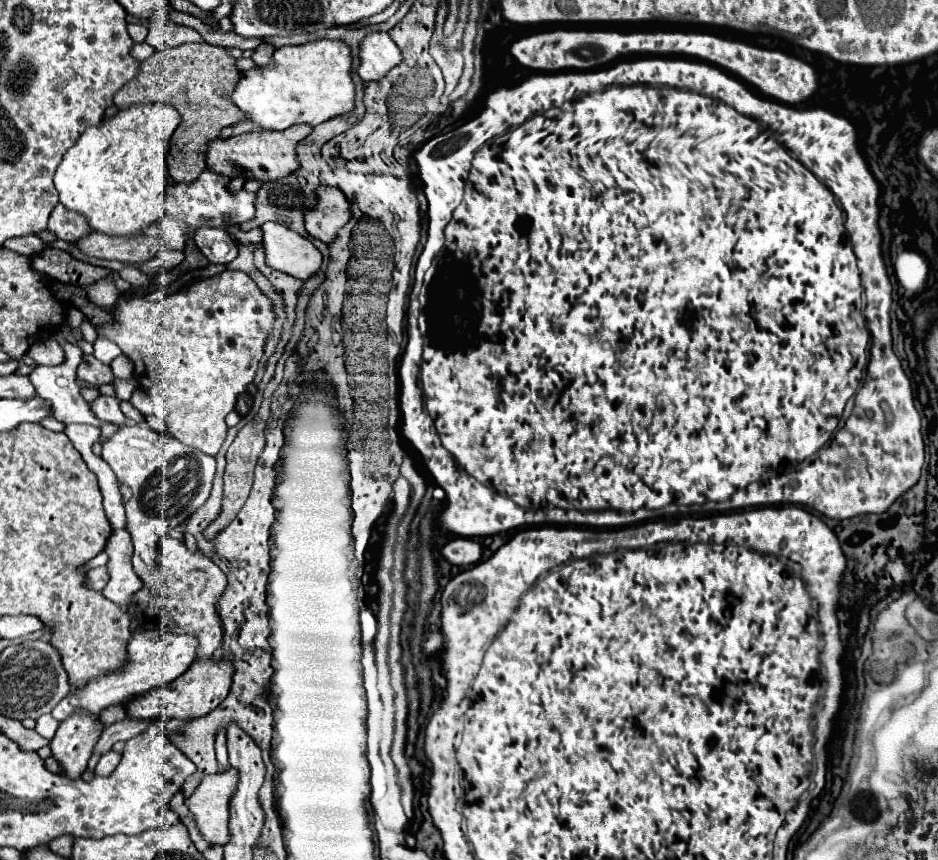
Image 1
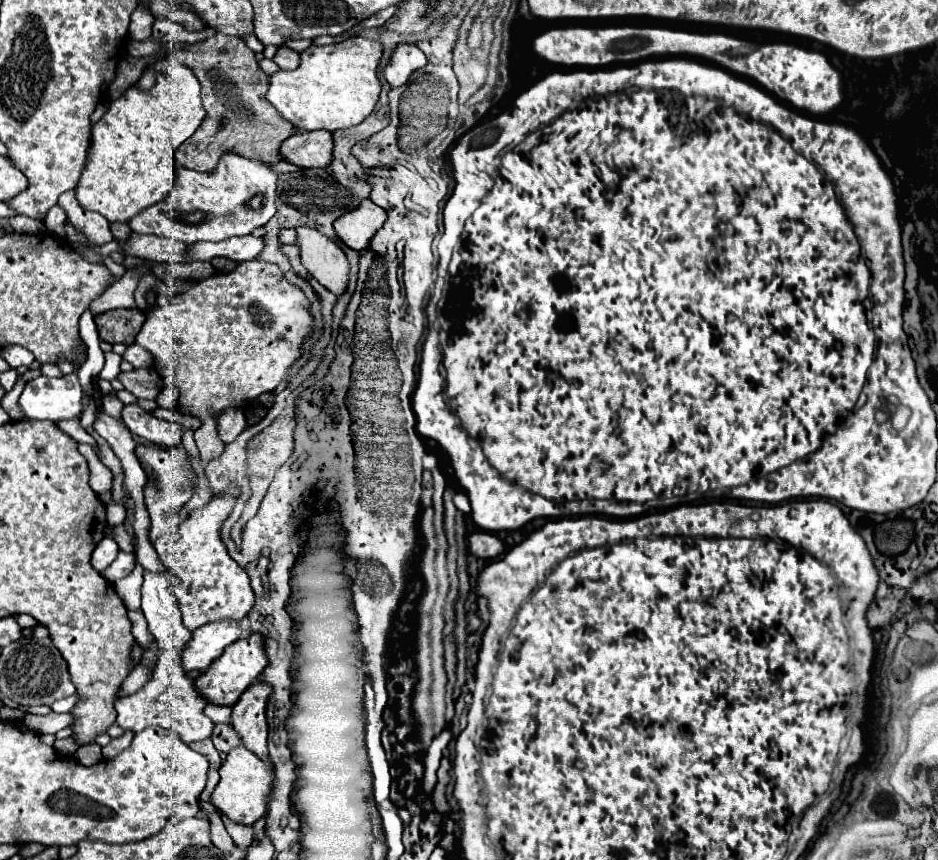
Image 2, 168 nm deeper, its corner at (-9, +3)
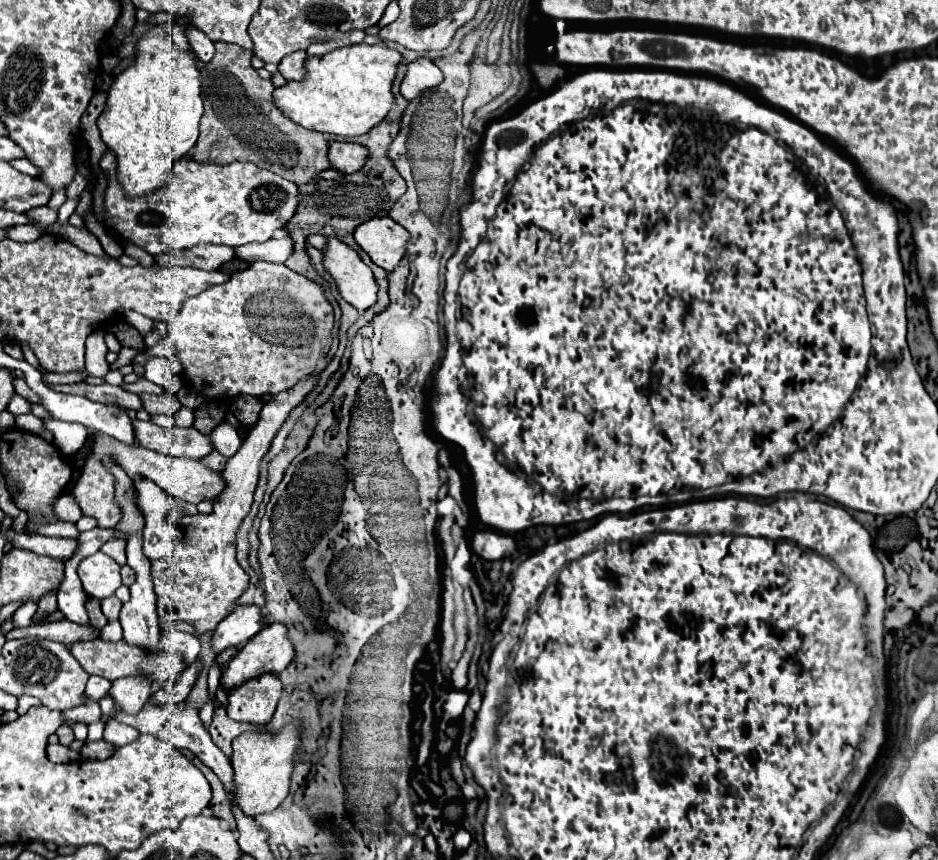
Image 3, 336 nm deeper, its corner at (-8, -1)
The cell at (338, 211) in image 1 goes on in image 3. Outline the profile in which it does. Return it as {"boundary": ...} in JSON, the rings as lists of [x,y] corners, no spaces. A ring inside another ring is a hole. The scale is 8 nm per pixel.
{"boundary":[[[389,216],[371,218],[355,228],[355,242],[383,270],[393,270],[405,254],[409,232]]]}

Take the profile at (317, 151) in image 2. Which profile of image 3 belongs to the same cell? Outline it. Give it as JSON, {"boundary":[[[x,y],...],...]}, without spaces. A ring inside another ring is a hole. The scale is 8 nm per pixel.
{"boundary":[[[329,142],[327,160],[331,160],[331,168],[341,174],[357,172],[363,166],[365,156],[367,156],[367,148],[363,148],[359,144]]]}

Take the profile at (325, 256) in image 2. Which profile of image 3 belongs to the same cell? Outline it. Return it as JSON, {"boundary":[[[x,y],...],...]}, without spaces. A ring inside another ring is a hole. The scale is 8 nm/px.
{"boundary":[[[327,238],[323,266],[337,284],[339,294],[359,312],[377,302],[377,282],[357,252],[337,238]]]}

